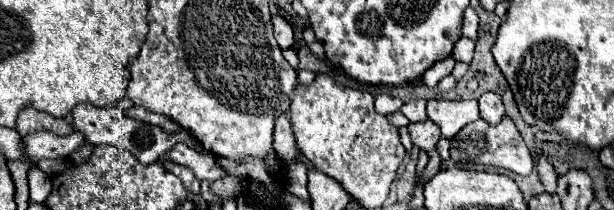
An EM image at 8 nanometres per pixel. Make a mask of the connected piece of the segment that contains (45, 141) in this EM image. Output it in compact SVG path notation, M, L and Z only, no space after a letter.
M75 130L69 136L53 136L51 132L31 132L23 138L27 154L33 160L41 158L69 158L73 152L77 152L81 146L87 144L83 140L83 134Z

